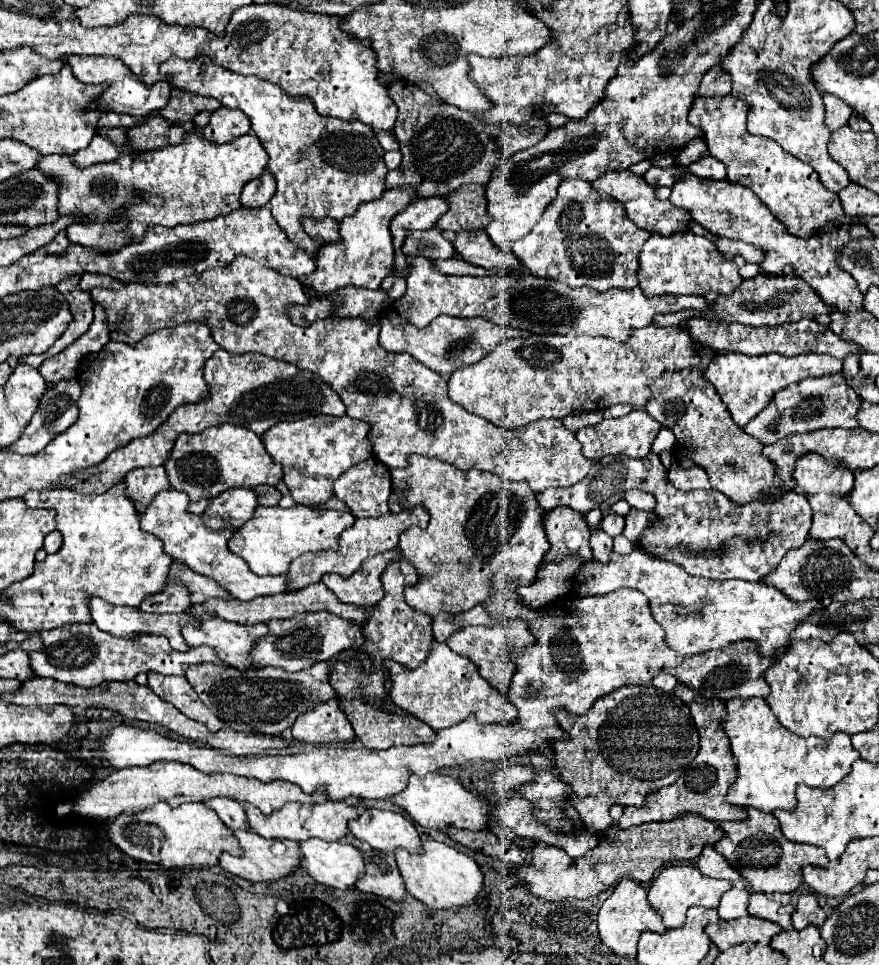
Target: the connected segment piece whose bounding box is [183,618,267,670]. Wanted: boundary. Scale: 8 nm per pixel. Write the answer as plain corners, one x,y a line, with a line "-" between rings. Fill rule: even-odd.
213,618
201,624
201,628
185,626
183,638
189,646
209,646
221,656
223,664
235,670
255,670
257,666
249,660
249,652
253,652
253,644
265,636
267,624
241,626
227,622
223,618

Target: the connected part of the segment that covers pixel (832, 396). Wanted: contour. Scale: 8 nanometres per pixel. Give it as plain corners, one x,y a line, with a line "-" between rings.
841,374
809,378
797,384
789,384
789,388
777,392
769,406
765,406
753,418
753,422
745,424
745,432
757,438
761,444
773,444
785,436
815,432
821,428
857,428
855,414
859,410
859,404
861,400
857,392
847,384

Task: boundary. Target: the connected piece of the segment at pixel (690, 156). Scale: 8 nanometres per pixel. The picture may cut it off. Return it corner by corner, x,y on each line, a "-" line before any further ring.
693,138
693,140
689,140
689,142
679,150
679,154
675,156
675,162
687,166
687,164
697,162
697,160
699,160
701,156
705,156
705,154
707,154
705,140
703,140
703,138

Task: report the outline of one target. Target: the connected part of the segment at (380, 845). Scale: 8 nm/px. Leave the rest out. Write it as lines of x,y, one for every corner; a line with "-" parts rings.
369,808
357,820
349,822
349,830
355,838
367,842
379,852
393,854
397,848
421,852
421,840
415,824
397,812

